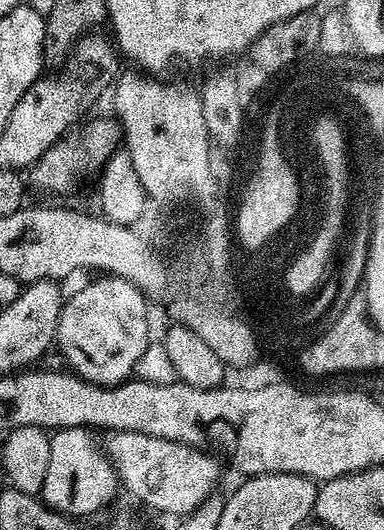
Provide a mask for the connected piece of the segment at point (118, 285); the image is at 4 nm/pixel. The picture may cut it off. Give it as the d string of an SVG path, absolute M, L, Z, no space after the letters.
M105 276L94 279L85 289L77 294L70 295L65 301L62 308L61 316L58 318L58 330L55 333L55 346L60 350L64 360L69 364L68 369L78 377L84 379L84 381L91 383L92 385L113 387L118 386L122 382L128 381L132 374L136 371L139 365L140 358L145 354L148 347L151 345L151 333L149 330L149 310L147 310L148 299L146 295L140 292L138 288L132 282L126 281L124 278L113 278Z

